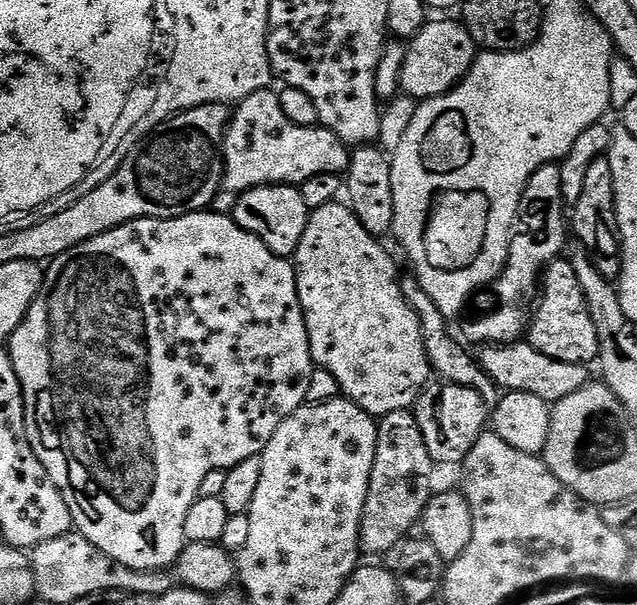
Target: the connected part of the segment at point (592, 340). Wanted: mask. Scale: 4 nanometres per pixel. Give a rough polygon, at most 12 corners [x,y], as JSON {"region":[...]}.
{"region":[[571,261],[544,268],[526,340],[583,366],[598,332]]}

